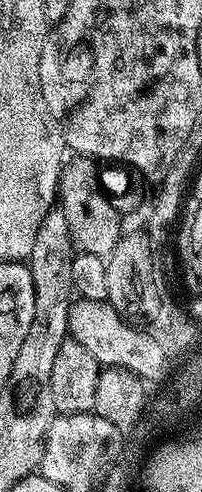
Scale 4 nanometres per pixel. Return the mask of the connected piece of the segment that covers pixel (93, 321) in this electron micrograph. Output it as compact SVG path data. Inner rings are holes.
M73 300L68 319L68 337L82 343L82 347L86 347L90 355L94 355L94 359L100 366L126 367L139 378L143 373L156 374L166 358L165 346L159 341L160 346L150 334L134 328L136 327L121 317L117 309L107 301Z

